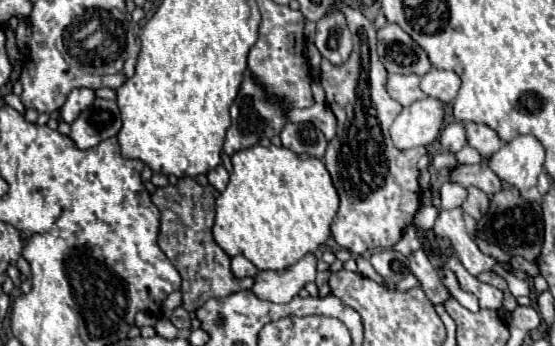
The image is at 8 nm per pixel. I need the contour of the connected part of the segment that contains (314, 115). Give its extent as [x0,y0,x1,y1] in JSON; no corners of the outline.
[283,104,337,142]

